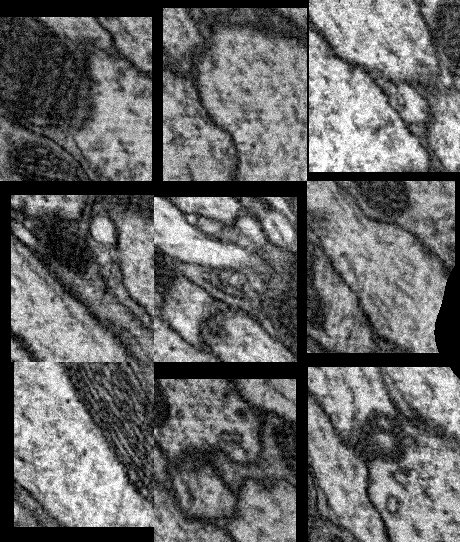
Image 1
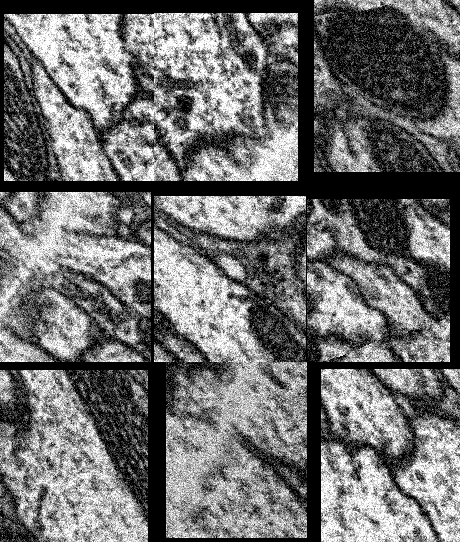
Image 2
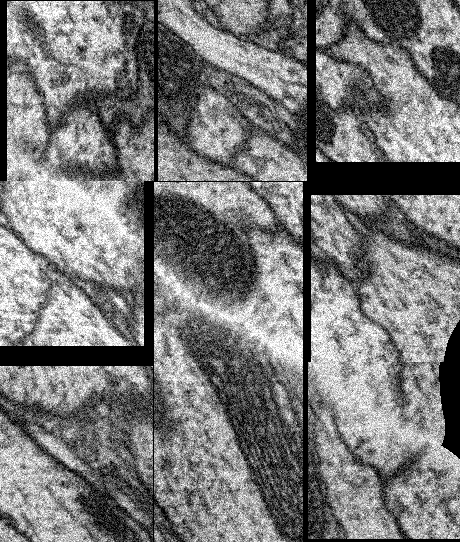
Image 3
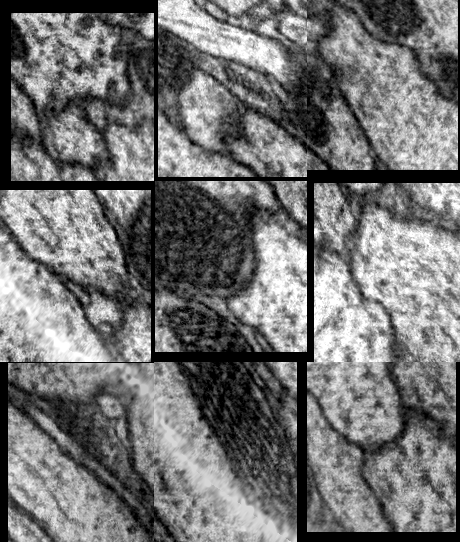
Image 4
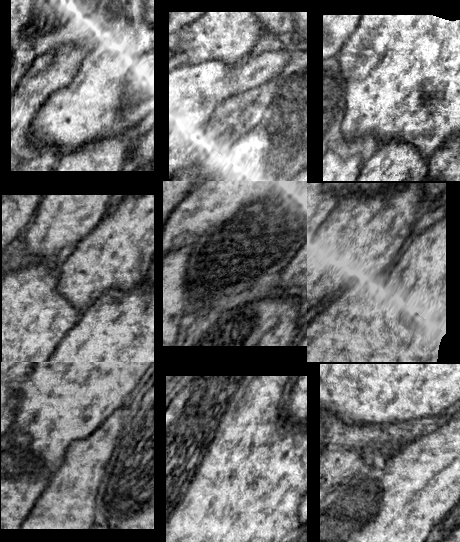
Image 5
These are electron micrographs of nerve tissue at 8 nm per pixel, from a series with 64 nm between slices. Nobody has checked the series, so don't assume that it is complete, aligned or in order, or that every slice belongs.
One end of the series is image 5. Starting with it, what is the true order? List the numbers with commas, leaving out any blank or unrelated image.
5, 2, 3, 4, 1

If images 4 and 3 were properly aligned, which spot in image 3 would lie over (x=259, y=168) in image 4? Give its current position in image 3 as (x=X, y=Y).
(x=253, y=172)

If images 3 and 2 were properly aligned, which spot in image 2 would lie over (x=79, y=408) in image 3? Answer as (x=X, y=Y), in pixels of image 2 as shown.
(x=245, y=224)

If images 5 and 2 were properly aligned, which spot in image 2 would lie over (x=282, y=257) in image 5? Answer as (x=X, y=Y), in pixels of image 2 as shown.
(x=359, y=83)

